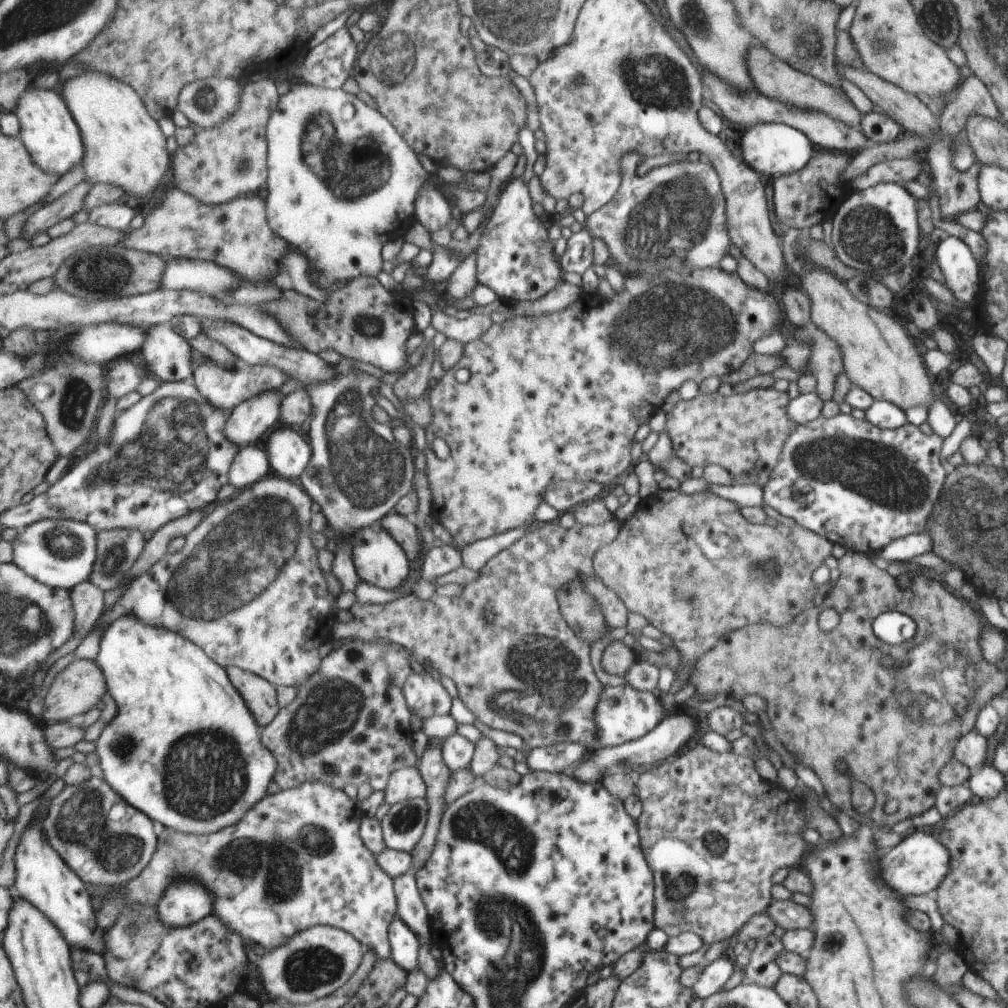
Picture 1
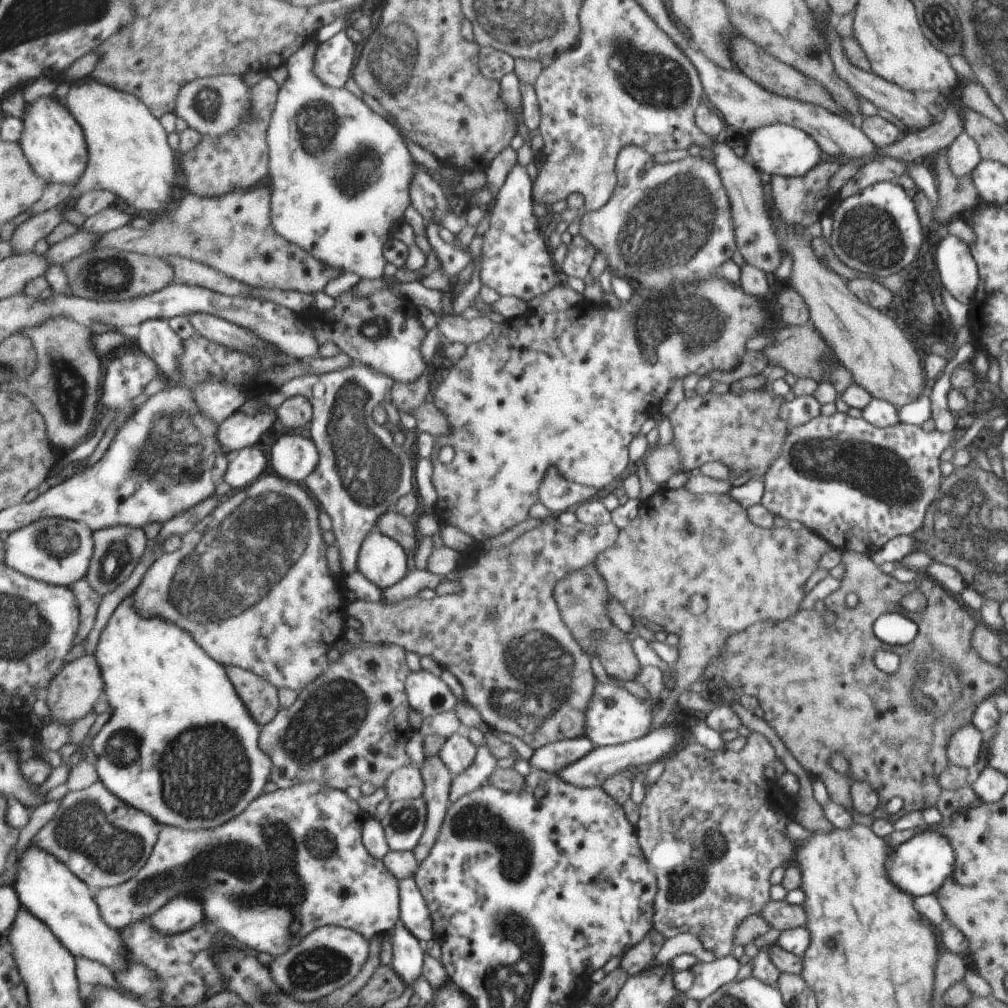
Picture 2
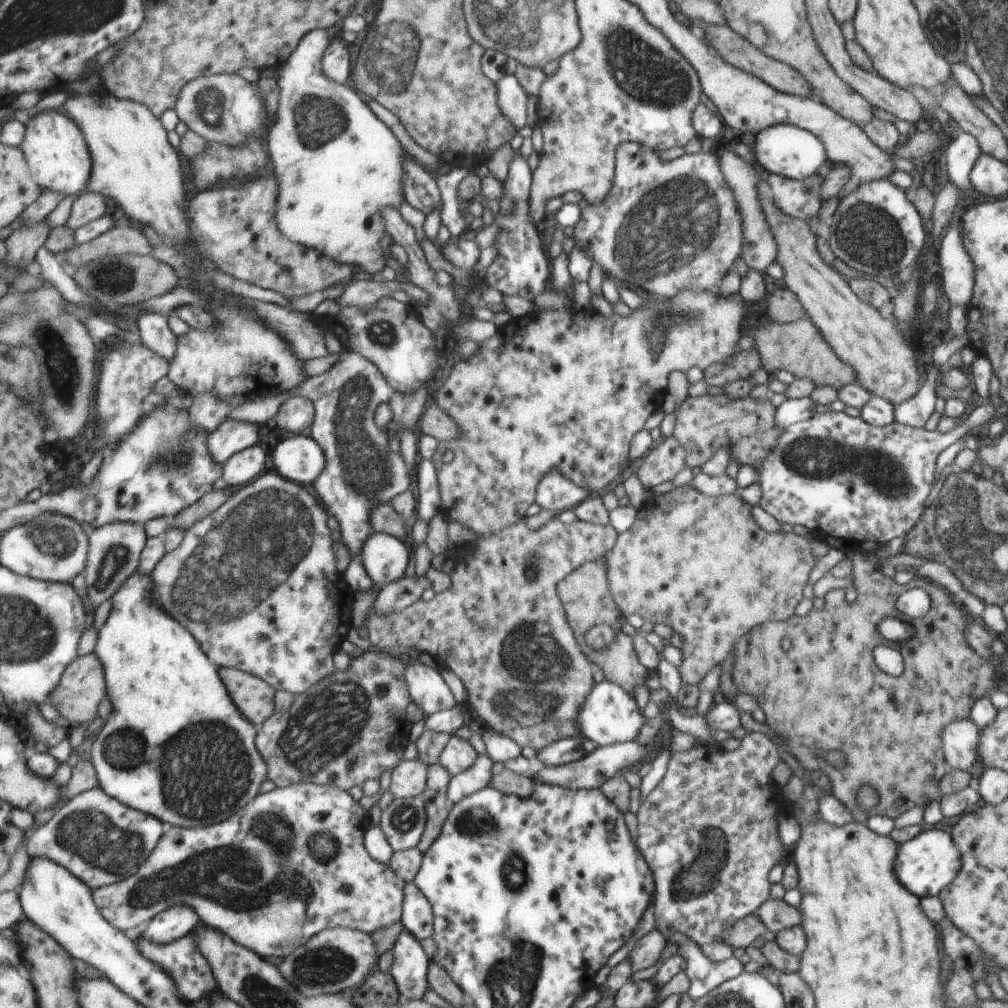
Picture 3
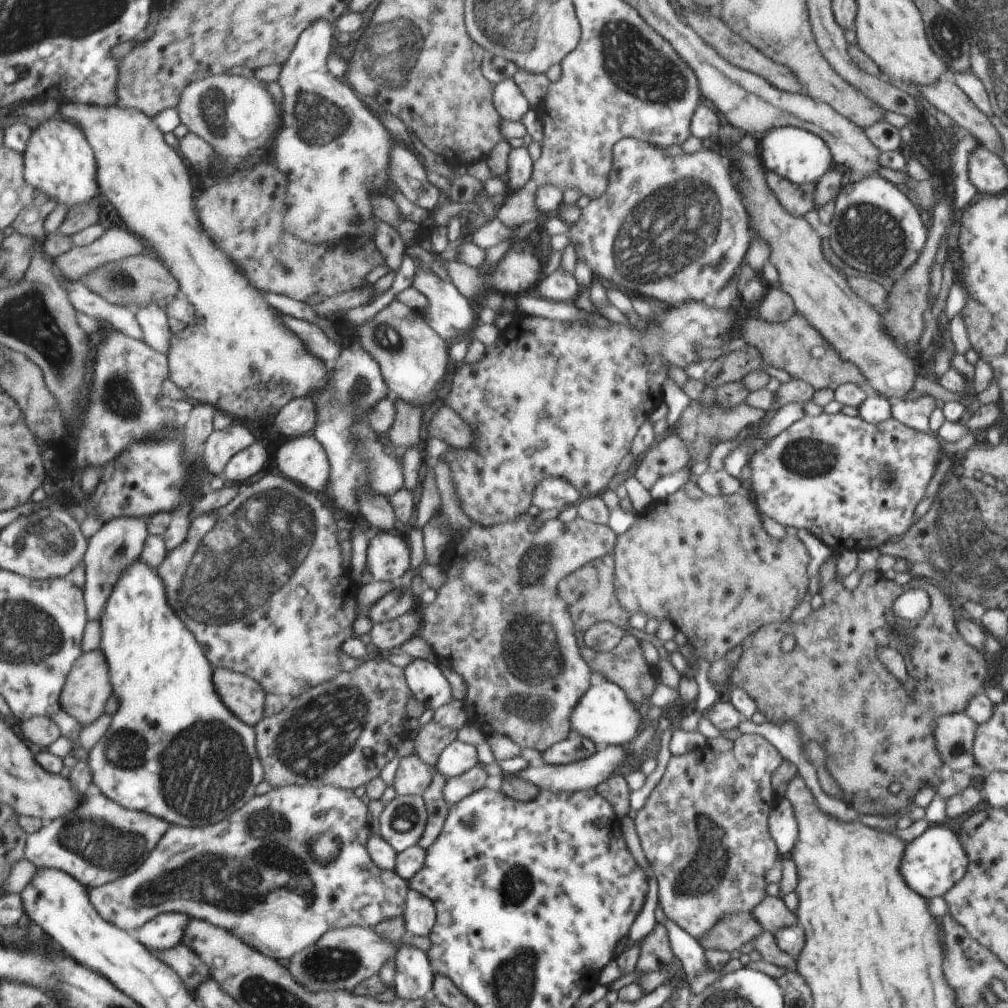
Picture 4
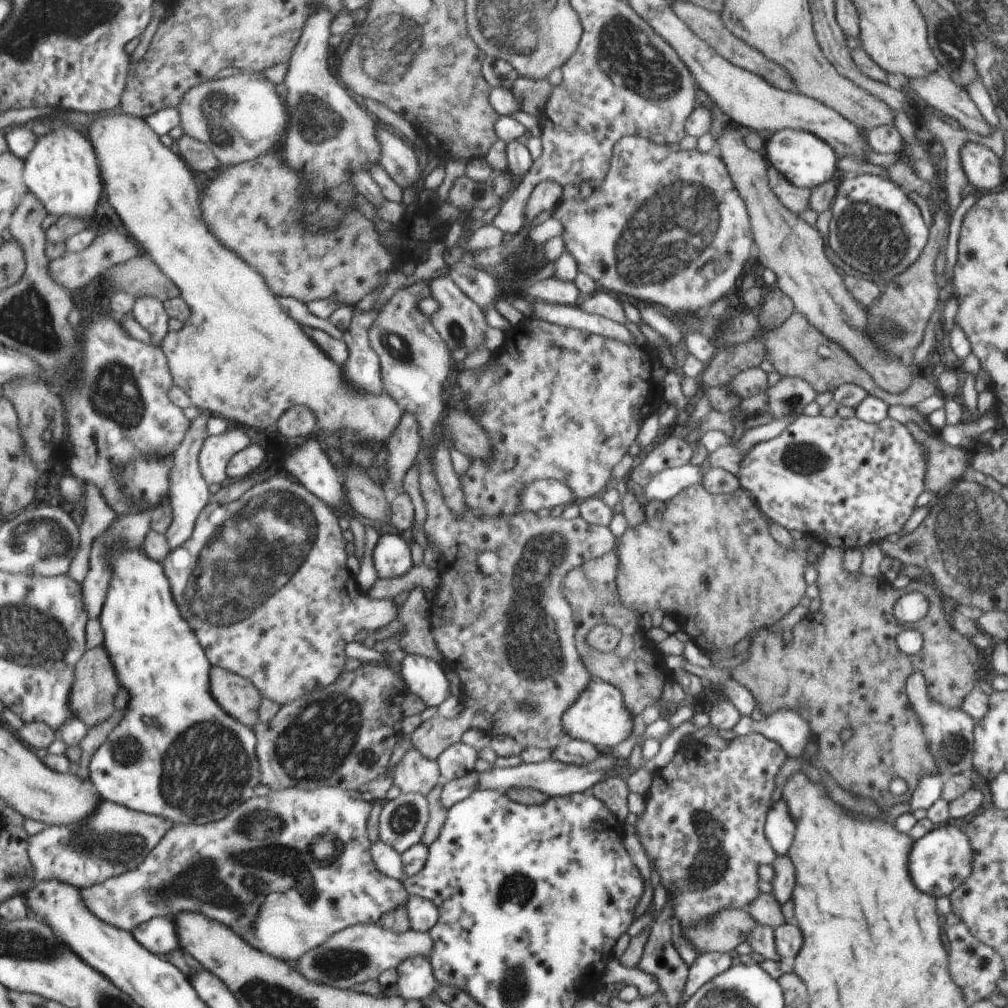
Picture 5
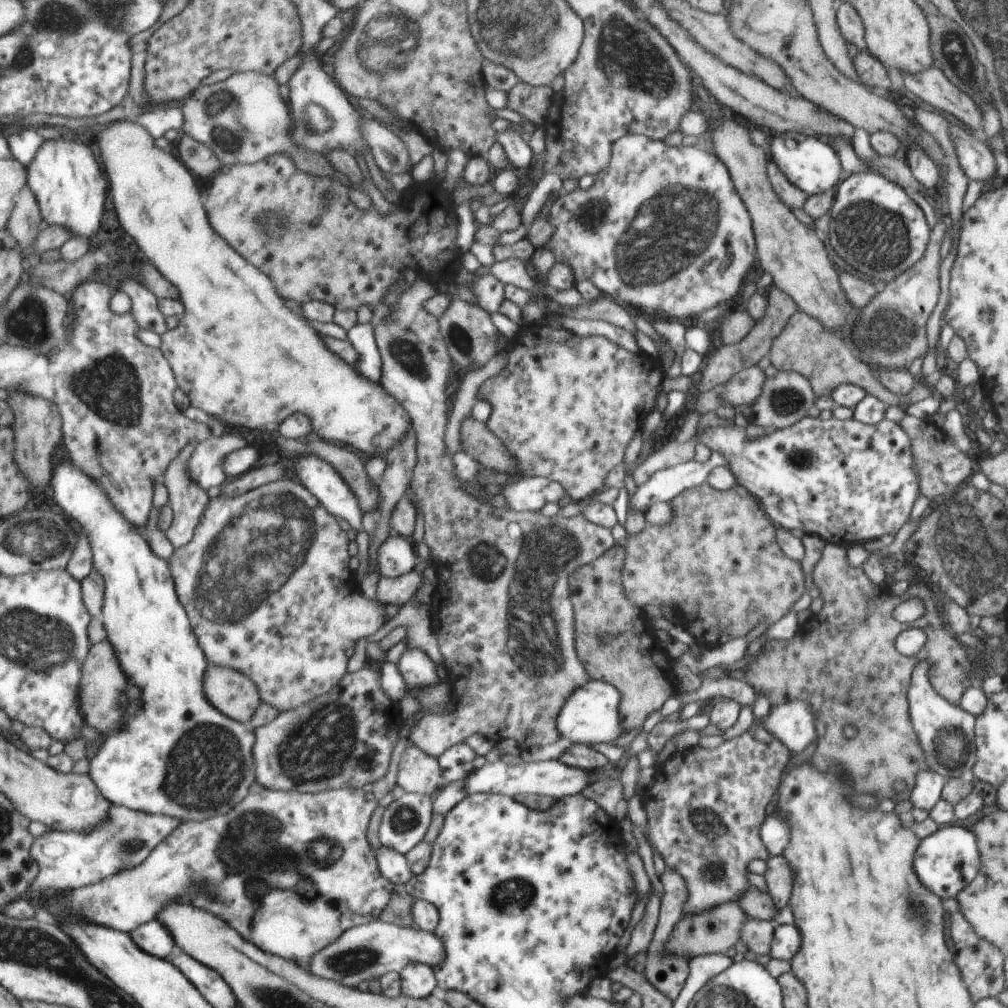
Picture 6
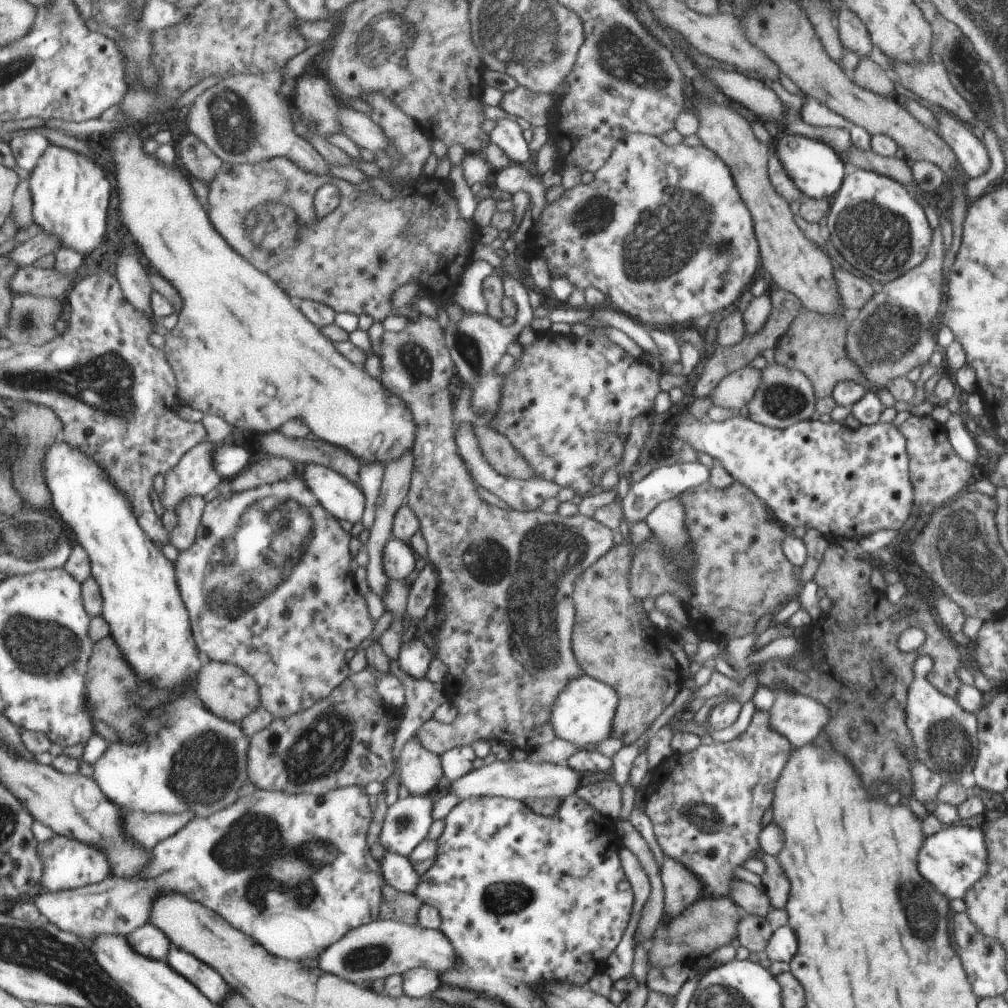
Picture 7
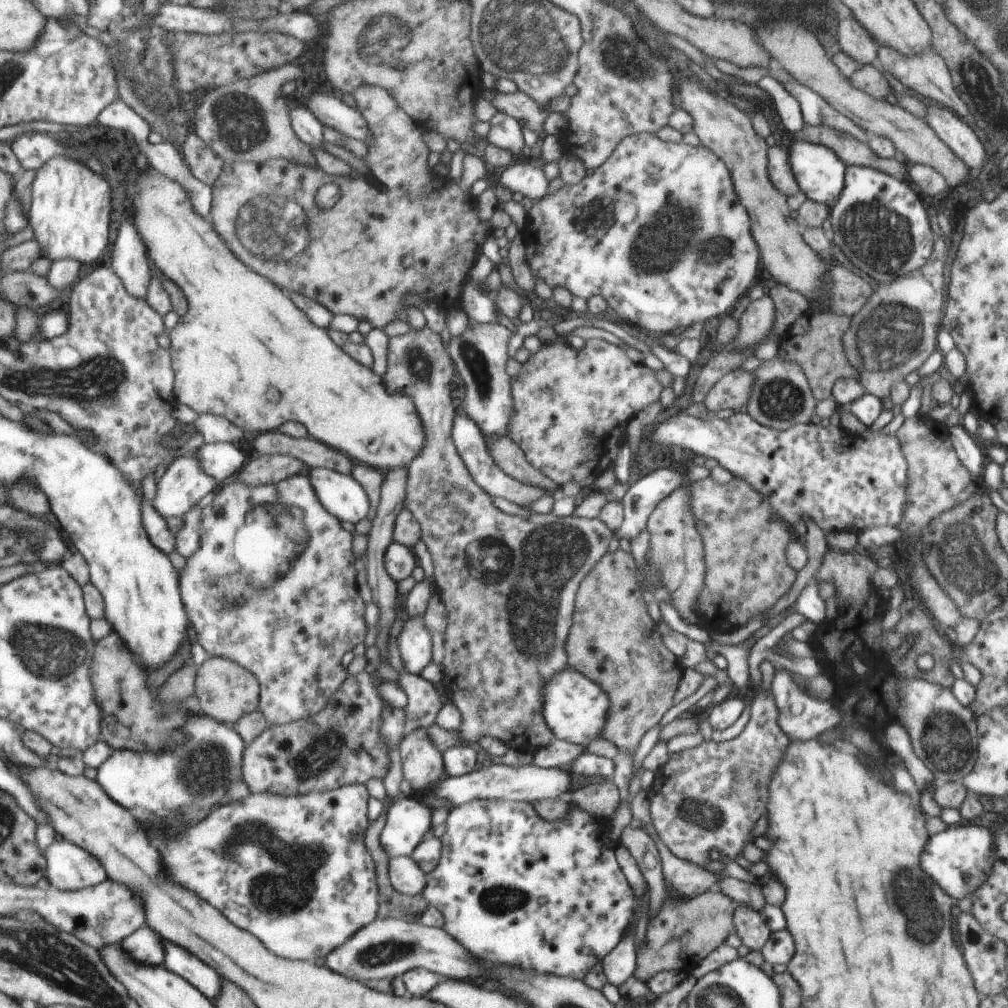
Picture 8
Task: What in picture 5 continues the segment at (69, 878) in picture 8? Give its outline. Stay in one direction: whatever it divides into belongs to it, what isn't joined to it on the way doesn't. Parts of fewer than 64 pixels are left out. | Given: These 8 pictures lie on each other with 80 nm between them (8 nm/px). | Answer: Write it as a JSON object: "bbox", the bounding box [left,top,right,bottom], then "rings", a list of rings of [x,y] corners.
{"bbox":[28,798,175,889],"rings":[[[101,798],[94,815],[87,816],[85,821],[47,826],[39,834],[30,835],[28,855],[32,859],[32,866],[36,871],[36,884],[57,879],[84,889],[135,870],[149,856],[165,834],[173,828],[173,825],[175,823],[172,820],[162,816],[136,811]]]}

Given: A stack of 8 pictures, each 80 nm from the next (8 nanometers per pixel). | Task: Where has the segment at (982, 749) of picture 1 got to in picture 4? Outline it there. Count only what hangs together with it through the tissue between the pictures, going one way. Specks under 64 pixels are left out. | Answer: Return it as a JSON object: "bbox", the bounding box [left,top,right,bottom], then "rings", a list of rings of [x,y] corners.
{"bbox":[936,712,977,772],"rings":[[[964,712],[939,717],[936,722],[936,750],[943,763],[952,771],[970,772],[977,766],[973,758],[973,741],[976,740],[977,722]]]}

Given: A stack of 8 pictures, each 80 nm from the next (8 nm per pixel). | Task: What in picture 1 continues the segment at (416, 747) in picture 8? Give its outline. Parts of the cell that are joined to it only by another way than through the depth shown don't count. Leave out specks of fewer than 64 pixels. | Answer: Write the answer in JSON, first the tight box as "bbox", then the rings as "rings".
{"bbox":[382,767,427,805],"rings":[[[407,767],[393,771],[382,791],[384,802],[392,805],[396,802],[423,799],[426,790],[427,784],[420,771],[415,767]]]}

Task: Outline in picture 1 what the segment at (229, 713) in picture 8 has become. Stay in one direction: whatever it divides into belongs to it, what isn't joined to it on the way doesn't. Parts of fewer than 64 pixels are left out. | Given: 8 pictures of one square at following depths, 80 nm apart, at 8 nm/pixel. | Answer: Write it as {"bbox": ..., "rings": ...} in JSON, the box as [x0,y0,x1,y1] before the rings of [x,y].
{"bbox":[228,666,280,728],"rings":[[[228,666],[228,675],[237,690],[244,695],[248,707],[261,728],[271,724],[280,713],[276,685],[268,679],[236,666]]]}

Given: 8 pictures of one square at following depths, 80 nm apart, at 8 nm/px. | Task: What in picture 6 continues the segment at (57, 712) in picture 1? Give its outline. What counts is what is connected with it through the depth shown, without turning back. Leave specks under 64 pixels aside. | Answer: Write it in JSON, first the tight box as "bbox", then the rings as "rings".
{"bbox":[80,639,131,736],"rings":[[[105,639],[93,645],[84,662],[83,680],[80,686],[80,710],[87,724],[98,730],[101,735],[105,736],[111,730],[117,732],[121,728],[119,720],[123,718],[123,712],[125,712],[123,710],[123,704],[127,702],[125,688],[129,682],[131,680],[120,665],[115,648],[111,646],[111,643]]]}

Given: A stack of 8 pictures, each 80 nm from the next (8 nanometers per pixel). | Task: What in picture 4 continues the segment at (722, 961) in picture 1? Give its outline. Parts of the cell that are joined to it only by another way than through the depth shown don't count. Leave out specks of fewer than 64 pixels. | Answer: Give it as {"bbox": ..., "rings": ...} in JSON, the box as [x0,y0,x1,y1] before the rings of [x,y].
{"bbox":[654,906,743,995],"rings":[[[659,906],[655,907],[654,919],[666,928],[670,949],[674,958],[679,959],[679,966],[692,994],[696,995],[717,979],[743,967],[739,959],[733,959],[722,966],[721,970],[713,970],[707,965],[706,952],[698,941],[682,931],[674,922],[667,920]]]}

